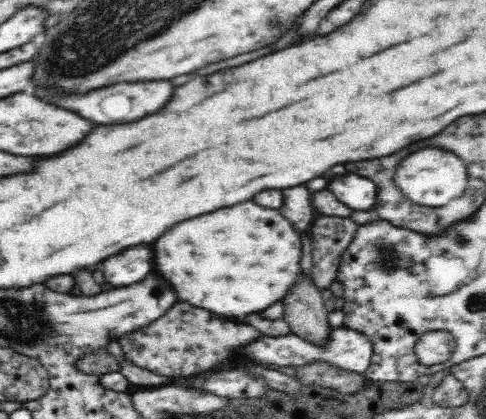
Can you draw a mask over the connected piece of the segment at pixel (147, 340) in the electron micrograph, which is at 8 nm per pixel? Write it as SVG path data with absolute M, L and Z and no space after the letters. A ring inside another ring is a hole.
M178 302L158 320L128 333L123 342L127 358L135 366L160 376L190 377L211 372L221 362L239 353L240 346L249 345L261 336L261 332L253 326L234 324L188 302ZM198 342L200 348L186 348L198 346Z

